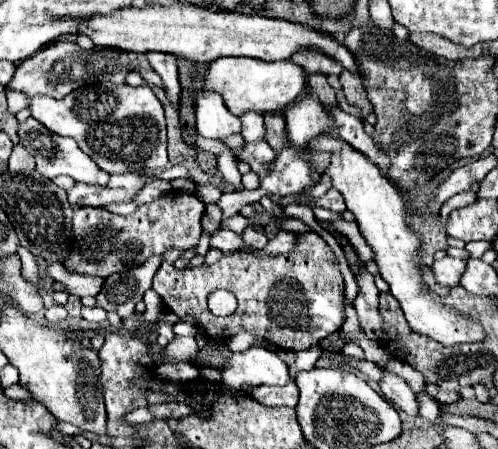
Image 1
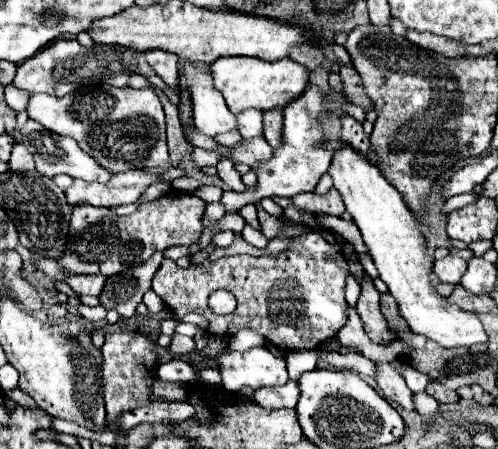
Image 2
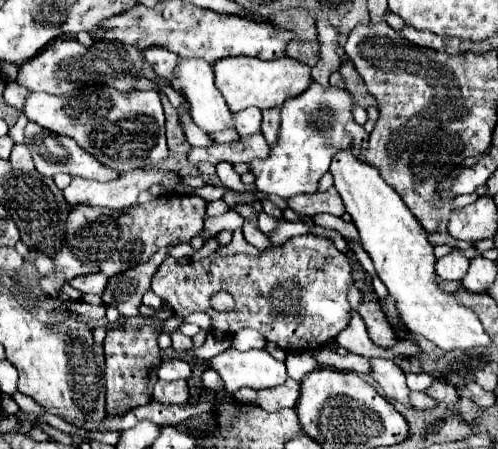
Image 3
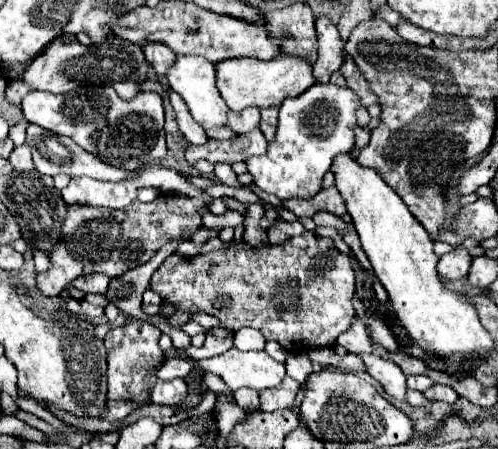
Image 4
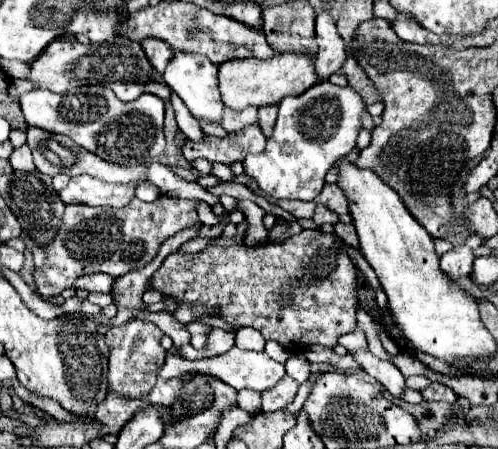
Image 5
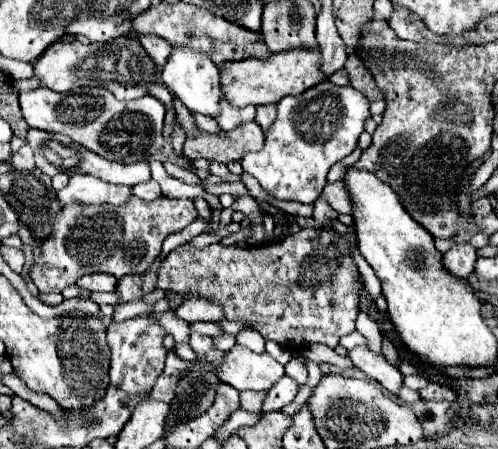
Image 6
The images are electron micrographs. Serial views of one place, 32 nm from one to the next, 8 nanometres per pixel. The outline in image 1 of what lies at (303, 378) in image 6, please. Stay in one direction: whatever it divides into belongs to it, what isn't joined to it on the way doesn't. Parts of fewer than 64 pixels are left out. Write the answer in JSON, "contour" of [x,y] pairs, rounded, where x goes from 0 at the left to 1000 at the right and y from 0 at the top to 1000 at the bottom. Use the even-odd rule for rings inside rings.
{"contour":[[[631,771],[631,775],[610,780],[610,784],[590,784],[590,806],[578,815],[582,820],[582,837],[590,842],[606,824],[627,824],[643,793],[647,793],[647,775],[643,771]]]}

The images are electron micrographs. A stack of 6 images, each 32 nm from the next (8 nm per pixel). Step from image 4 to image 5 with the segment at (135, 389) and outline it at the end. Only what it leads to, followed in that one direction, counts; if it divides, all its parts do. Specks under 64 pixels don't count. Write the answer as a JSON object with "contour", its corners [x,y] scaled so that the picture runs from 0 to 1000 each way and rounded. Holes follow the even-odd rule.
{"contour":[[[265,708],[265,713],[257,713],[257,717],[241,722],[241,726],[221,726],[221,735],[213,739],[213,766],[221,775],[217,851],[221,851],[221,869],[225,873],[257,882],[257,886],[285,886],[285,882],[293,882],[309,864],[317,829],[325,824],[329,797],[333,797],[333,780],[321,766],[325,748],[329,748],[329,739],[313,722],[305,722],[297,713],[285,713],[285,708]]]}

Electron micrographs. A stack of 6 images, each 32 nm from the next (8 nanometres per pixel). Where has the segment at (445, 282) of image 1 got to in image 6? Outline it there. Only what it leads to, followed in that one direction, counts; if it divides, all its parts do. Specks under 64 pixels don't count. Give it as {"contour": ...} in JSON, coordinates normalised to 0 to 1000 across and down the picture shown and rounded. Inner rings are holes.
{"contour":[[[944,539],[912,543],[900,561],[892,561],[892,597],[920,619],[936,619],[940,610],[948,610],[956,579],[960,579],[956,552],[948,552]]]}

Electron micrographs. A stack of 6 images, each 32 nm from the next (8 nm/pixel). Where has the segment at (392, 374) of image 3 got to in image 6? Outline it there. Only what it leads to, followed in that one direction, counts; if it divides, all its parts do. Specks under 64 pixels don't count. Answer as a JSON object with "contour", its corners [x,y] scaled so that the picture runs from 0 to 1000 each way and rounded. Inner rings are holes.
{"contour":[[[727,766],[699,780],[699,797],[707,802],[711,820],[727,824],[739,842],[767,855],[779,873],[799,878],[799,864],[807,860],[807,833],[799,820],[783,815],[767,788],[755,788],[739,766]]]}

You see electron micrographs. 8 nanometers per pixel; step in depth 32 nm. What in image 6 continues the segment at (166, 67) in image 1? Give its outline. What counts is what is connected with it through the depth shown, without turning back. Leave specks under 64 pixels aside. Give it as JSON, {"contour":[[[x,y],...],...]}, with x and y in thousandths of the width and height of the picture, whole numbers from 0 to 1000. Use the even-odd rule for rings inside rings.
{"contour":[[[277,80],[277,89],[289,102],[289,111],[301,120],[301,129],[313,138],[313,147],[325,156],[341,120],[341,98],[321,80]]]}

